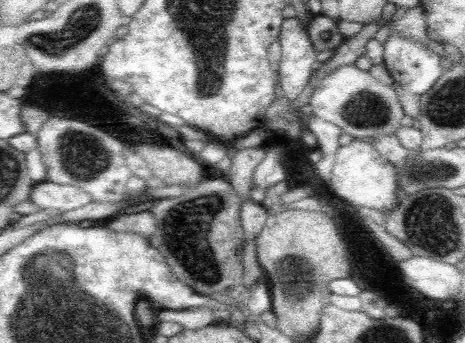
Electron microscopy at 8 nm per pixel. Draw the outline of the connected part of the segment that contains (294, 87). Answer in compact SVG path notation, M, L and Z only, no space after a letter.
M296 17L284 19L279 33L282 57L279 64L279 84L289 100L296 99L312 75L317 52L312 48L307 30Z

